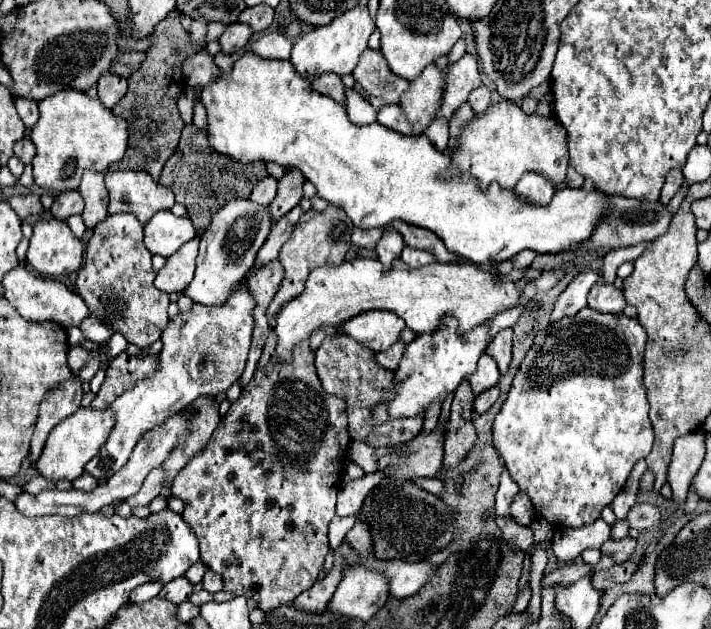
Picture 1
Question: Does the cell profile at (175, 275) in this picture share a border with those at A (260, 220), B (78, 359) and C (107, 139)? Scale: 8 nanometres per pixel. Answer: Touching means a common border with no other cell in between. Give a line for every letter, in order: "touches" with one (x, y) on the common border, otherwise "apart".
A: touches (195, 266)
B: apart
C: apart

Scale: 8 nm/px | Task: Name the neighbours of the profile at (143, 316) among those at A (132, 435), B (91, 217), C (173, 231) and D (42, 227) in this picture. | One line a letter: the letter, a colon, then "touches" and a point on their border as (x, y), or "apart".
A: touches (162, 328)
B: touches (100, 223)
C: touches (143, 241)
D: touches (83, 262)

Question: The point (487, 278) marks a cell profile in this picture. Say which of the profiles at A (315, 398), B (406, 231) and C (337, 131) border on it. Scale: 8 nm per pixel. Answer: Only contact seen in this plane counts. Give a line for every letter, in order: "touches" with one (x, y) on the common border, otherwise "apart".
A: touches (292, 354)
B: touches (447, 263)
C: touches (475, 264)

